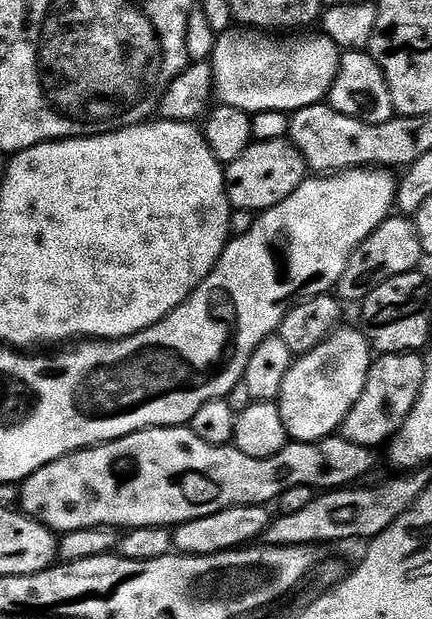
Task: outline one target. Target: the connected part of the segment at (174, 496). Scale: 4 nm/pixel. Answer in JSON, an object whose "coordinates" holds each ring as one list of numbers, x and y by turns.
{"coordinates":[[188,426,184,427,149,427,145,431,136,431,122,439,116,439,110,443,99,443,95,447,87,447,83,451,75,451,71,455,65,455,62,459,51,461,51,465,43,465,43,469,36,471,31,478,26,479,19,487,19,507,25,514,37,519,44,527,49,527,55,533,64,533,66,531,78,531,79,529,91,529,92,527,115,527,118,529,132,529,134,527,168,527,176,528,178,523,195,521,199,517,207,517,211,513,219,513,228,507,238,507,239,505,251,505,259,503,262,505,272,504,272,499,280,497,284,491,289,491,292,487,301,487,304,483,310,483,317,489,345,489,350,485,357,485,362,482,364,475,369,475,373,471,374,452,363,445,355,445,351,441,340,437,330,437,320,439,318,443,299,443,290,442,275,457,266,459,256,459,247,457,235,445,227,447,216,447,207,445,207,441,199,441,195,433]]}

